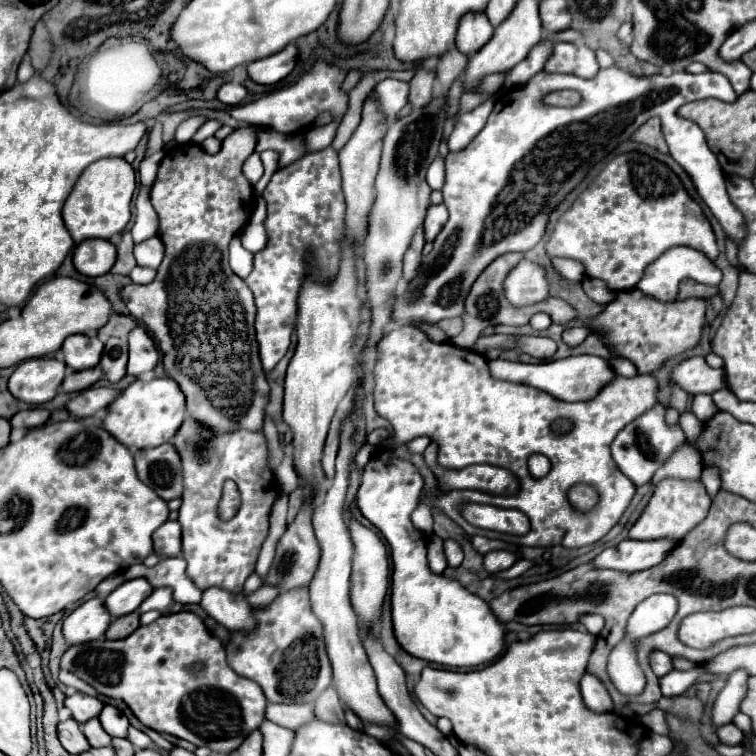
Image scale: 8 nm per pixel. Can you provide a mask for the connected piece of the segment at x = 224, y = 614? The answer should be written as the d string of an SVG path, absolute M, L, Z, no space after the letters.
M208 588L202 592L200 606L212 616L216 622L226 626L226 630L244 630L254 628L256 620L252 616L252 608L242 594L232 594L222 588Z

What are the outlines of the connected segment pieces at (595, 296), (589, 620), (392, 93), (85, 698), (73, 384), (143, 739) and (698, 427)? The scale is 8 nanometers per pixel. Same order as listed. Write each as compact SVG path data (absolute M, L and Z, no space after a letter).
M586 278L582 282L582 288L586 292L586 296L590 300L594 300L596 304L608 304L614 300L614 292L602 282L602 280L594 280L594 278Z
M588 614L588 616L582 616L582 620L580 620L586 628L588 628L588 632L592 635L598 635L603 629L603 618L602 616L594 616L594 614Z
M386 78L386 80L382 80L374 90L376 90L378 96L380 96L382 110L390 116L388 122L394 122L398 110L402 110L404 104L406 104L408 82L396 80L396 78Z
M76 692L74 696L66 698L66 708L72 712L72 718L80 724L88 722L90 718L96 718L102 710L102 702L98 698L92 698L88 694L82 694L82 692Z
M100 366L96 368L88 368L88 370L80 370L80 372L70 372L64 382L62 382L62 392L80 392L90 388L94 382L98 382L102 378L102 370Z
M130 726L130 728L128 728L128 740L134 744L134 748L136 748L136 750L150 748L150 744L152 744L152 740L150 740L150 738L148 738L144 732L136 730L134 726Z
M690 411L680 415L679 425L690 442L696 441L704 429L703 423Z

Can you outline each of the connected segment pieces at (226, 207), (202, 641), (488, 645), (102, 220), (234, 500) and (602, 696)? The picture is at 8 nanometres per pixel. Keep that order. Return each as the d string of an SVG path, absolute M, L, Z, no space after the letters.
M242 126L224 138L218 154L208 154L200 144L192 142L166 148L156 182L150 190L150 202L160 218L158 236L166 246L166 256L150 284L130 284L128 288L120 288L120 298L128 312L150 328L162 352L168 376L182 388L186 412L214 432L232 432L240 428L252 432L262 430L264 408L270 392L258 358L254 296L246 282L228 266L228 244L244 230L250 216L248 208L254 198L254 188L242 174L242 164L254 152L254 144L256 130L252 126Z
M192 612L160 616L156 622L148 626L140 626L134 634L122 640L102 638L102 640L70 646L60 658L60 668L88 682L100 694L116 700L124 700L132 710L132 714L144 726L156 732L166 732L184 738L196 746L210 746L212 752L230 754L244 742L244 738L252 730L260 728L260 724L266 720L264 710L268 706L268 700L262 688L254 680L238 676L226 664L226 650L222 642L216 636L212 636L206 630L204 622Z
M380 450L362 476L356 494L358 510L370 520L388 544L392 554L392 624L398 644L412 656L444 664L445 667L474 667L486 664L504 650L504 624L494 616L488 602L466 592L452 578L438 576L428 568L427 539L414 528L410 514L420 504L422 476L418 470L394 456L390 450Z
M102 158L90 164L80 180L74 184L70 196L64 202L62 218L76 244L88 238L112 238L114 234L124 232L130 222L130 202L136 188L136 174L124 158Z
M228 480L228 482L224 484L222 500L220 500L220 504L218 504L218 512L220 512L222 520L230 520L230 516L234 516L234 512L238 512L238 504L240 504L238 486Z
M584 672L580 681L580 690L586 706L594 712L610 712L613 709L612 698L604 686L604 682L592 674Z

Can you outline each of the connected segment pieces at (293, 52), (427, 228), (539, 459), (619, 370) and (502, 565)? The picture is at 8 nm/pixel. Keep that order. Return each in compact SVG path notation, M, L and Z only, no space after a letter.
M288 44L284 50L252 62L248 66L248 74L258 84L276 84L294 70L296 56L298 56L296 44Z
M444 204L430 206L426 220L424 220L424 240L434 242L434 236L438 236L438 232L446 224L446 220L448 220L448 210Z
M532 454L530 460L528 460L528 468L530 468L530 474L534 478L542 478L550 470L550 460L546 456L542 456L542 454Z
M618 356L618 358L610 358L608 362L610 362L610 368L612 368L616 374L628 376L628 378L630 378L630 376L636 376L636 368L634 368L634 364L632 364L630 360Z
M494 550L490 554L484 556L484 568L494 574L500 570L510 568L514 562L518 560L518 552L510 552L510 550Z

